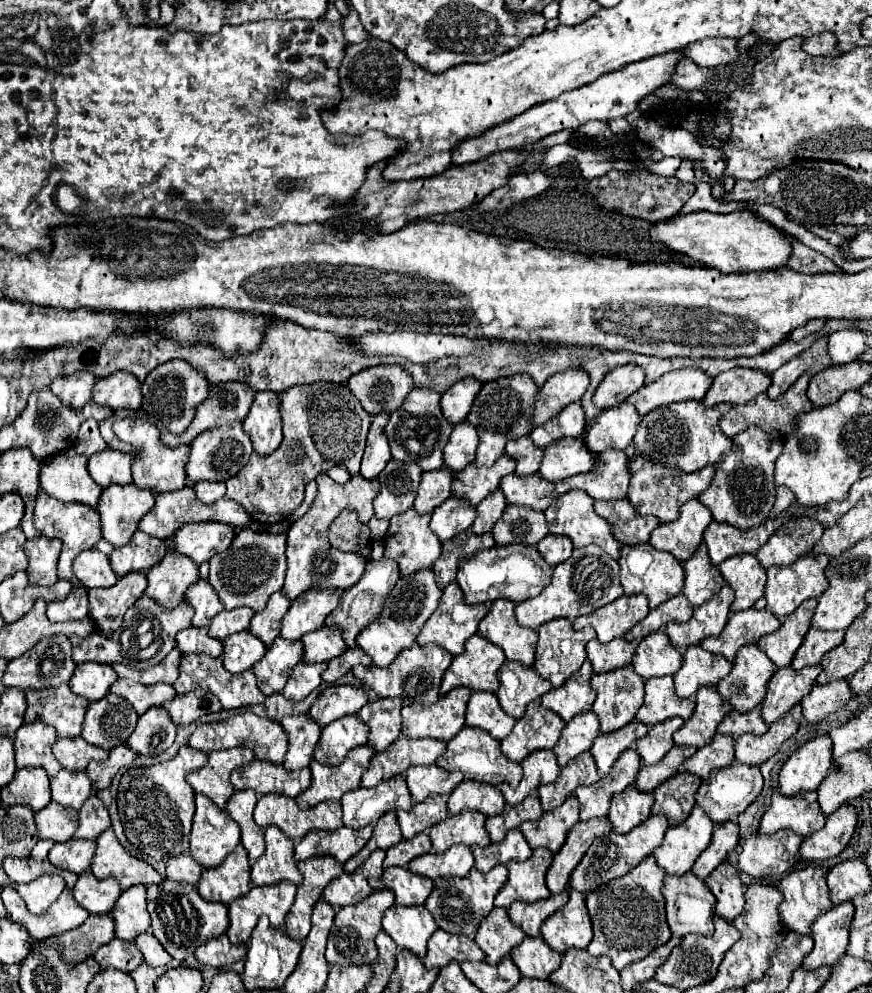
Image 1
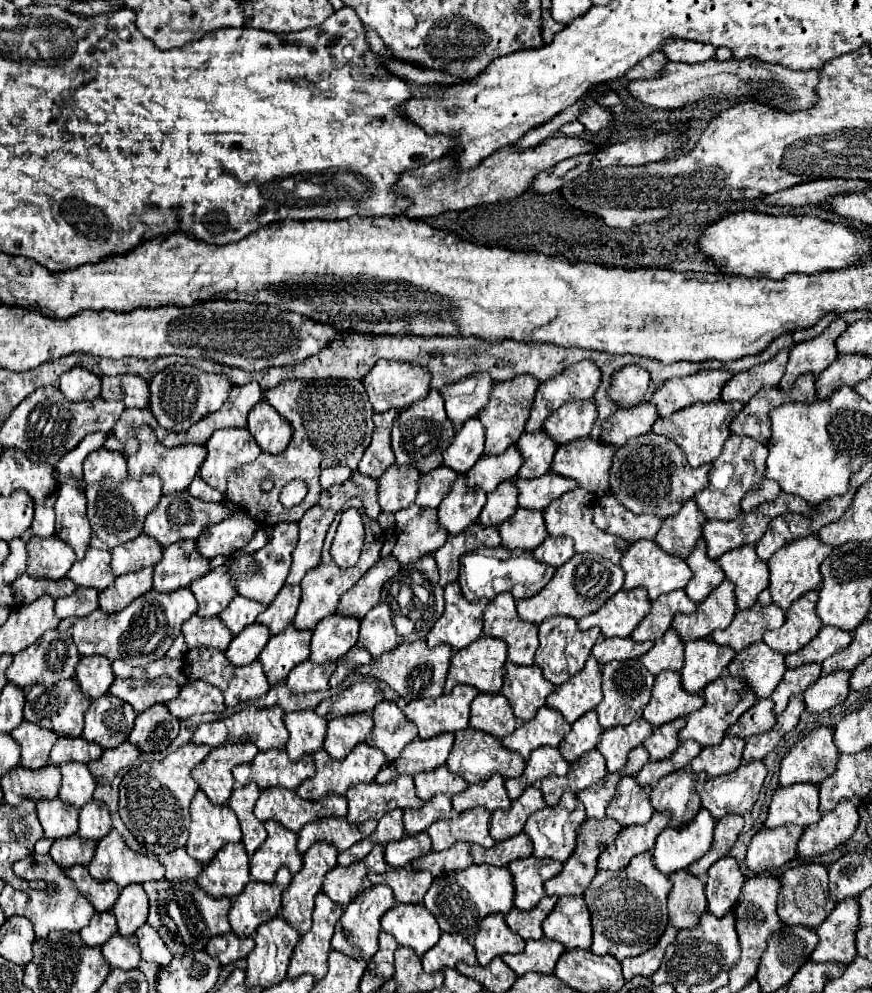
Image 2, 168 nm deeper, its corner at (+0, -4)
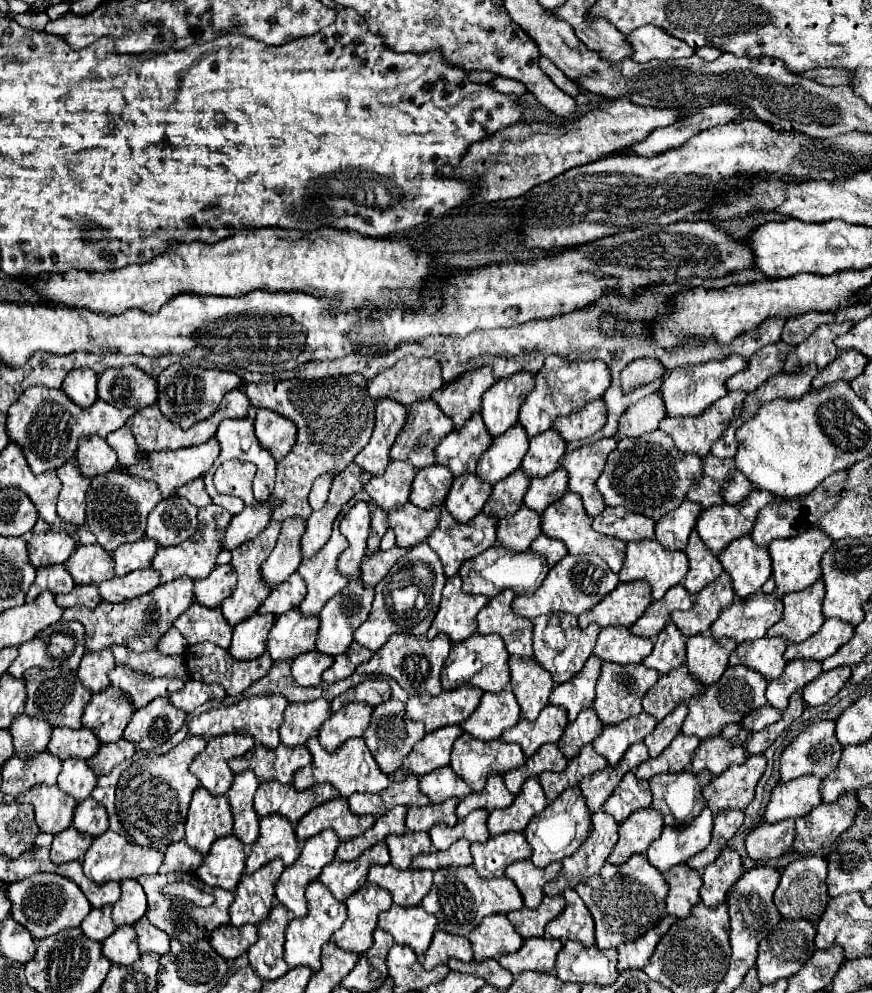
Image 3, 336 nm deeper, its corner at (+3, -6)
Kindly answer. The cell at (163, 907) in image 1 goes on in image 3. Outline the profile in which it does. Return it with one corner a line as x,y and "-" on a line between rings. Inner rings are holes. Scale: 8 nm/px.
193,873
189,875
143,875
141,879
137,879
141,883
141,887
145,889
145,895
149,899
149,907
147,907
147,913
145,917
159,929
163,929
169,939
179,939
179,943
197,943
199,939
207,939
211,935
211,931
219,925
227,925
229,923
229,905
233,903
233,893
231,891
225,891
225,889
219,889
219,887
207,887
201,879
197,879
-
175,879
183,879
183,881
189,881
193,887
205,891
205,893
211,893
215,897
215,903
209,905
209,907
197,907
195,903
183,899
183,897
171,897
171,895
165,895
163,893
163,887
165,883
171,883

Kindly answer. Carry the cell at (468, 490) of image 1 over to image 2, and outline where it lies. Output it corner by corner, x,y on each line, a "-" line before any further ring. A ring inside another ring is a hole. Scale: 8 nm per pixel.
510,445
502,455
484,455
466,475
470,487
480,487
486,493
492,493
498,483
506,479
514,479
524,459
516,445

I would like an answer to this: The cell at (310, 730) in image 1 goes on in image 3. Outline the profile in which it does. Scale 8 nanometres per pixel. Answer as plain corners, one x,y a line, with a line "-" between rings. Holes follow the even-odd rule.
325,699
289,703
281,725
281,743
287,747
305,745
307,739
317,737
319,727
329,719
329,715
329,703

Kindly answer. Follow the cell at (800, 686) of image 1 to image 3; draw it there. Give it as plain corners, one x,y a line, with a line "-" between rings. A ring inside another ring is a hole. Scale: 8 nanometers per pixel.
795,659
795,663
787,663
785,671
781,677
769,681
769,687
767,687
767,701
783,711
787,709
787,701
789,697
803,689
807,683
815,681
821,673
821,663
819,661
805,661
805,659

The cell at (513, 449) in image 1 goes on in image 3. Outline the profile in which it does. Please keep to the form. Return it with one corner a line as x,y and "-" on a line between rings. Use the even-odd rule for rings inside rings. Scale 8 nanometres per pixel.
545,431
543,435
535,435
531,439
531,447
521,463
521,469
529,477
547,477
559,467
559,459
565,451
567,443
557,431

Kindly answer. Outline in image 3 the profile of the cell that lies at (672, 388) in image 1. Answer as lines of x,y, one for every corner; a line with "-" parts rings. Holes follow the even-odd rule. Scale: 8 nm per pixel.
731,355
723,361
707,361
703,365
697,367
683,367
683,369
675,369
671,375
667,375
663,379
661,385
661,397
665,401
665,409
669,417
685,417
685,415
701,415
709,405
713,405
717,399
721,399
723,395
727,395
725,391
725,381
747,369
747,361
739,355

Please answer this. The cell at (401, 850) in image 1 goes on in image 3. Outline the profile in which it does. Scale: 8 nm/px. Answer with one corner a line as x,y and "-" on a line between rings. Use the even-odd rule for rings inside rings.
407,831
403,835
389,835
385,843
391,853
391,865
397,869
407,869
413,857
431,851
431,839
427,833

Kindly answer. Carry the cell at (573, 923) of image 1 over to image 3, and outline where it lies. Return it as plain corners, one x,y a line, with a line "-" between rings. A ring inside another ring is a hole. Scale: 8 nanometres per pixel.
567,889
563,893
565,897
565,911
561,911
551,923
545,927
545,937
559,939
559,941
579,941
585,947
595,943
593,933
593,917
587,911
585,903
577,895
577,891

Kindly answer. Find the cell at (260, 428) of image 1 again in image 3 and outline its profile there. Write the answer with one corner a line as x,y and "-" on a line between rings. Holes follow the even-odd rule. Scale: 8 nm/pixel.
257,409
255,415
255,435
259,443
275,457
285,457
297,439
295,423
285,419
283,415
269,411
269,409

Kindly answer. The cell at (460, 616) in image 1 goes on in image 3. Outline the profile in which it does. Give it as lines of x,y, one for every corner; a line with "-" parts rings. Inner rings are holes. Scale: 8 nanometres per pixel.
459,575
449,577
443,589
439,611
427,631
427,639
443,633
453,643
461,643
477,631
477,611
487,605
483,595
467,595
461,591

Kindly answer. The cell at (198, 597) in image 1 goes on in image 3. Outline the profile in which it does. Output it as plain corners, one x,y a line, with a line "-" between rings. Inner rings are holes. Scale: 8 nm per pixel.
221,565
211,571
207,579
195,581
195,601
203,607
219,607
237,587
237,573
231,565

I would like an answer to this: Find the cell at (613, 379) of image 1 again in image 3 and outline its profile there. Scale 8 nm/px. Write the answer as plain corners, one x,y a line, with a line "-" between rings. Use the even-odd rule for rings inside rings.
635,359
621,371
623,393
631,393
655,379
663,377
663,365
655,359

